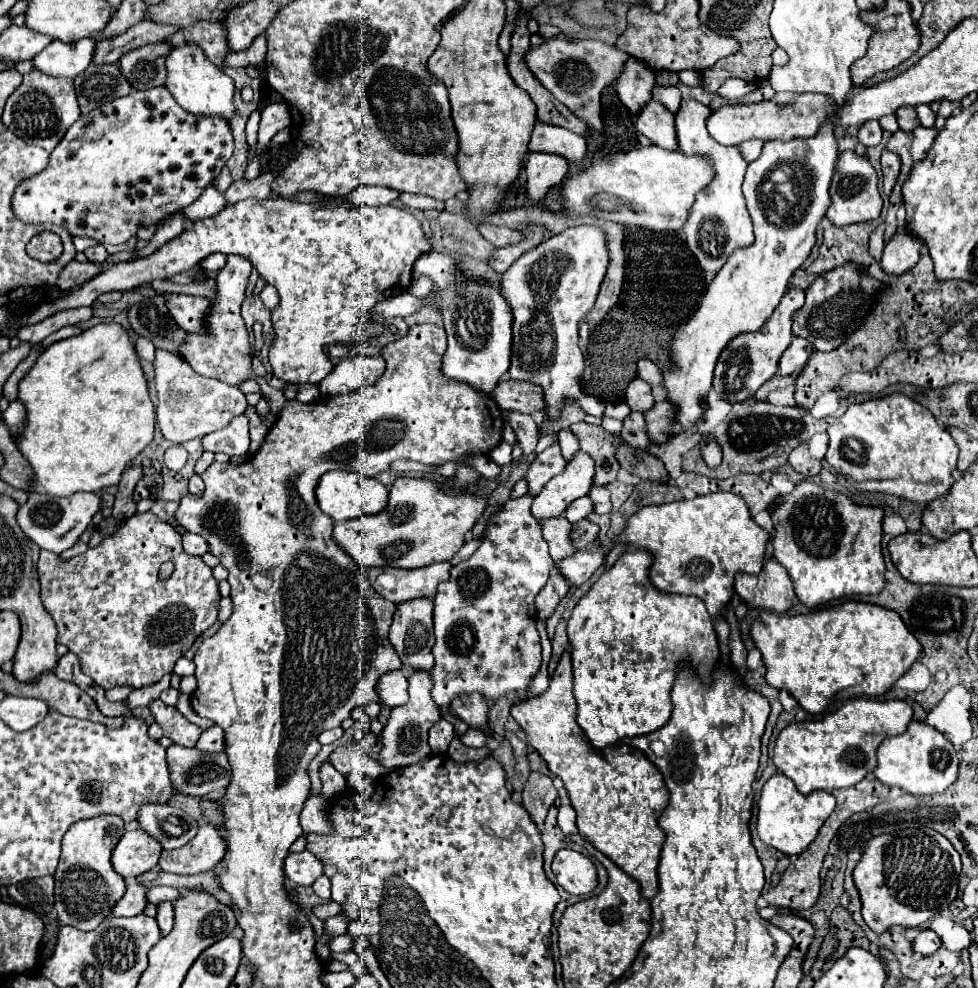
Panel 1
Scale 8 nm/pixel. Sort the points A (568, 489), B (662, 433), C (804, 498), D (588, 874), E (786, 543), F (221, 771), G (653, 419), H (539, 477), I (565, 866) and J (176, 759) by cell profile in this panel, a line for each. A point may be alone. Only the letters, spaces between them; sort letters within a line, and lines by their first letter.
A
B G
C E
D I
F J
H

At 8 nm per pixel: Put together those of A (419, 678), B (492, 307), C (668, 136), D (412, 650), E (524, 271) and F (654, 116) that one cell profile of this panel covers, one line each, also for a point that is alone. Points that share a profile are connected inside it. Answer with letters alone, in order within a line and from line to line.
A
B
C F
D
E

